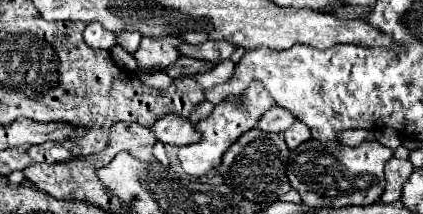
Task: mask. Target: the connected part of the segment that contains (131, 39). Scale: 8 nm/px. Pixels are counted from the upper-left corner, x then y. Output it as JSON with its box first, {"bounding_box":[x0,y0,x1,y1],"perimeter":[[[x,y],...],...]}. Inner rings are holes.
{"bounding_box":[117,32,141,54],"perimeter":[[[117,32],[117,44],[125,48],[129,54],[135,54],[139,40],[141,40],[139,32]]]}

